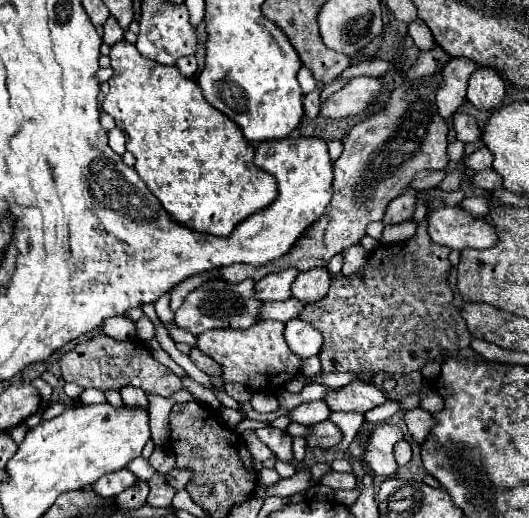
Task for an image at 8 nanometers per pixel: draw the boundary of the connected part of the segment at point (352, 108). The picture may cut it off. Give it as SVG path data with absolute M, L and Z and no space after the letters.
M352 78L348 86L334 92L328 100L320 104L320 116L322 118L344 118L352 114L360 114L366 110L368 104L376 100L376 96L382 92L382 80L380 78Z

